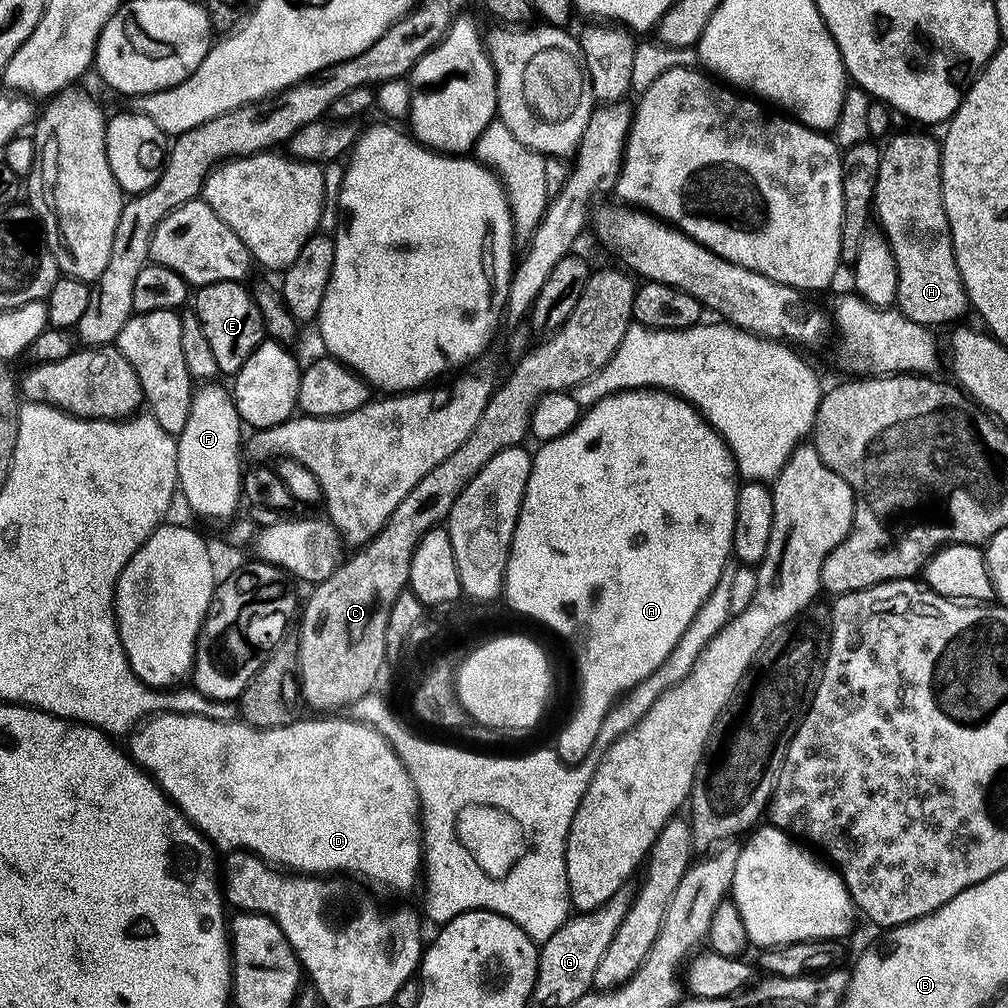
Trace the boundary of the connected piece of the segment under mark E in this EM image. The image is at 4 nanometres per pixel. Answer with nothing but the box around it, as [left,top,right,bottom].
[194,280,266,378]

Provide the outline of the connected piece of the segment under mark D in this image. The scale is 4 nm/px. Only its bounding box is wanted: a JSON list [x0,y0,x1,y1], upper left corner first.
[126,712,424,892]

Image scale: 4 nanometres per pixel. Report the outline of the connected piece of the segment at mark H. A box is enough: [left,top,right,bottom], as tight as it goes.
[874,132,970,326]

